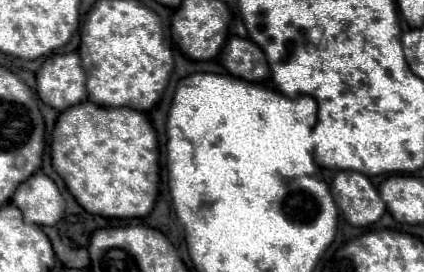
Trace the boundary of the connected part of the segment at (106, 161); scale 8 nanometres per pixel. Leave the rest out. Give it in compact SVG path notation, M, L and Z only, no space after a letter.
M91 101L63 111L51 133L51 163L53 169L63 177L71 195L87 211L101 217L145 217L153 209L159 185L159 167L157 167L157 139L151 127L151 121L145 113L139 113L129 107L99 107Z

